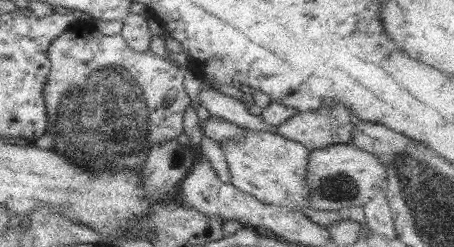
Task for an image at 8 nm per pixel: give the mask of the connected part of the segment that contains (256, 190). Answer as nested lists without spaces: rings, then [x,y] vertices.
[[[247,130],[245,136],[241,136],[239,140],[221,142],[220,147],[231,173],[230,183],[237,189],[256,197],[265,204],[285,206],[291,211],[297,209],[303,211],[305,207],[311,207],[307,203],[309,189],[305,183],[310,150],[304,145],[277,133]]]

